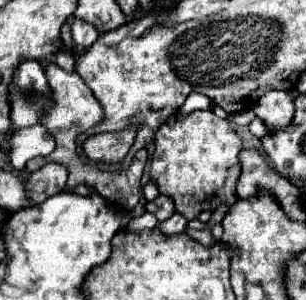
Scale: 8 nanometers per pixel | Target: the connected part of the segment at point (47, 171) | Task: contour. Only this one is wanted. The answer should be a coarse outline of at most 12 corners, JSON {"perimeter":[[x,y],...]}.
{"perimeter":[[46,164],[30,174],[26,184],[42,192],[32,192],[42,202],[66,188],[66,166]]}

